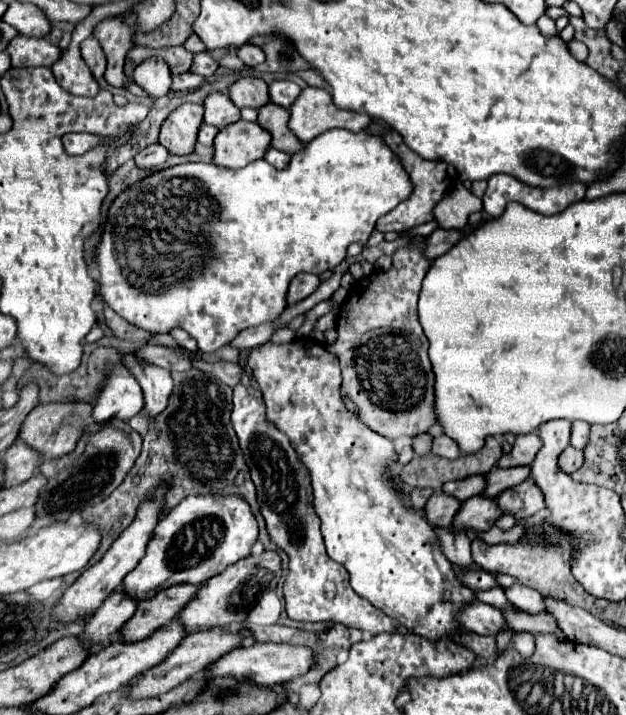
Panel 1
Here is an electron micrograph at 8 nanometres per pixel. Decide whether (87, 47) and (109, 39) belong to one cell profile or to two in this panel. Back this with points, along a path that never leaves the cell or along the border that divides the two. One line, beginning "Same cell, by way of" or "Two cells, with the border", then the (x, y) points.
Two cells, with the border (93, 36), (100, 42), (100, 45), (102, 46), (102, 49), (104, 50), (107, 59), (107, 67), (104, 73), (104, 78)

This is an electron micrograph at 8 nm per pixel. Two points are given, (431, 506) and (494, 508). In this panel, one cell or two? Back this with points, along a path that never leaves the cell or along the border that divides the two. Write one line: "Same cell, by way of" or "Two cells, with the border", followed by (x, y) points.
Two cells, with the border (453, 528), (454, 519), (457, 518), (458, 511), (461, 510), (463, 502)

